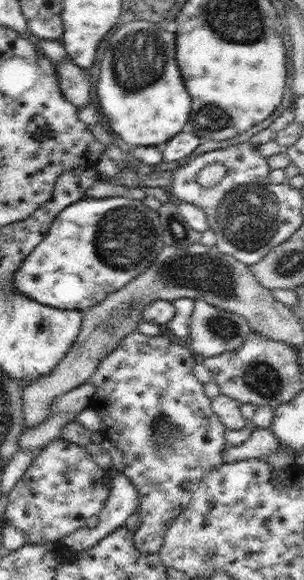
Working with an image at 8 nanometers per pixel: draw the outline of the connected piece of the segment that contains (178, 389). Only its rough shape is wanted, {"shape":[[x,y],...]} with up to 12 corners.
{"shape":[[136,330],[90,380],[159,552],[227,429],[165,333]]}

